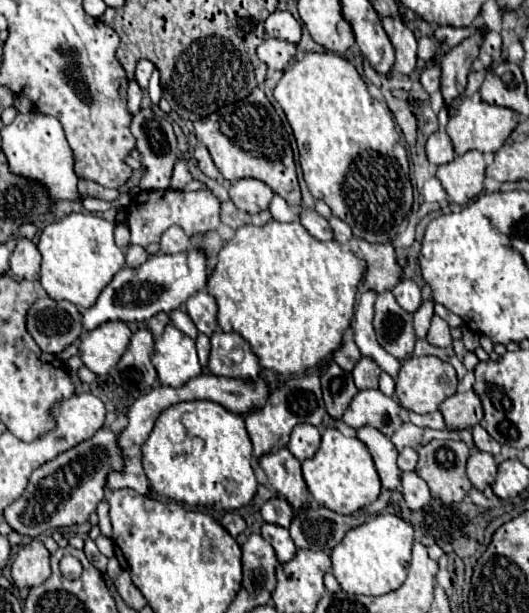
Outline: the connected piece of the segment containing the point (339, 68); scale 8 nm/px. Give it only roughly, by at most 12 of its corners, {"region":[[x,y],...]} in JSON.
{"region":[[357,69],[279,79],[311,195],[359,239],[411,211],[407,153]]}

